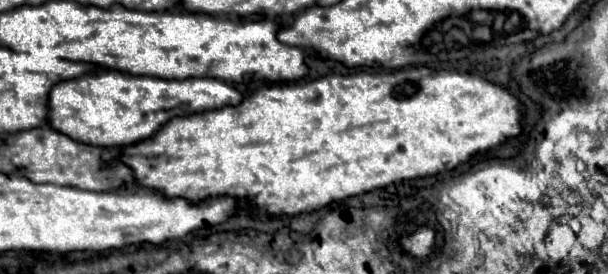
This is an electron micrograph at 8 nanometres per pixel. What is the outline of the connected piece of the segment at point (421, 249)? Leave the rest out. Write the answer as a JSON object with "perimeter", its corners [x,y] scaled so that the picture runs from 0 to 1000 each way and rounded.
{"perimeter":[[[691,828],[674,865],[661,872],[661,894],[674,931],[701,938],[714,894],[714,843],[707,828]]]}

